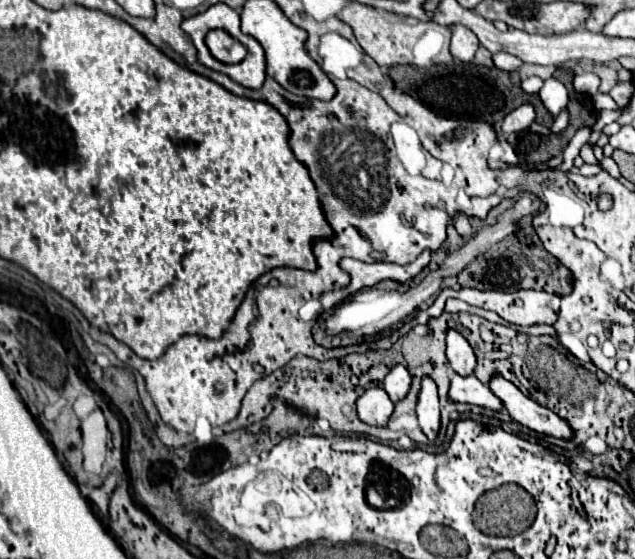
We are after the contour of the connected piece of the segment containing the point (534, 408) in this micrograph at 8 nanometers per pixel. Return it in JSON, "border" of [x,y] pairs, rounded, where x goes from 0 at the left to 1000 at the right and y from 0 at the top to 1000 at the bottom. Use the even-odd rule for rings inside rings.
{"border":[[[778,673],[772,680],[772,698],[794,719],[797,737],[822,762],[882,787],[904,787],[904,769],[888,748],[825,708],[806,683],[794,680],[791,673]]]}

